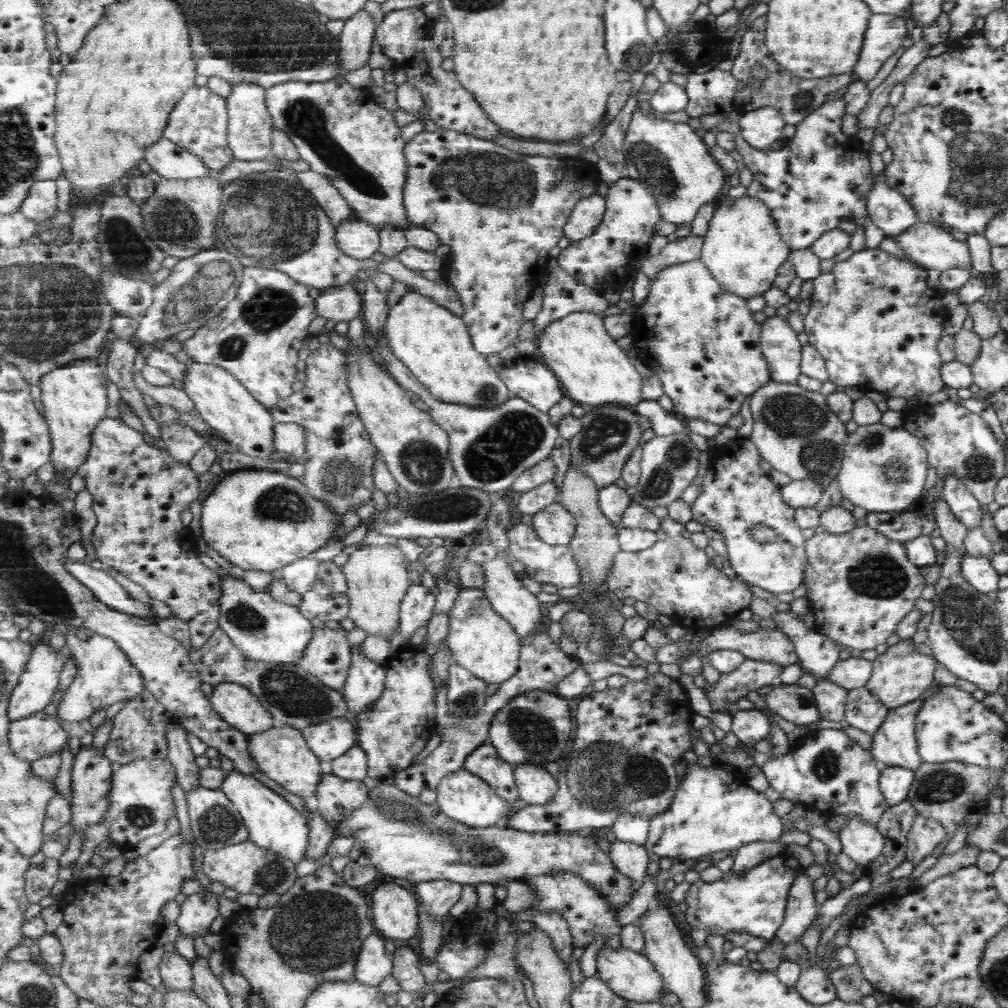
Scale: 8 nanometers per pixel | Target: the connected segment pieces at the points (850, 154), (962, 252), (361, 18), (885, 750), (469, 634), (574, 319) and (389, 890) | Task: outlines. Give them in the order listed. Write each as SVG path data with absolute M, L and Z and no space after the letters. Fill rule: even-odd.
M844 97L828 99L796 125L794 137L786 142L780 152L756 150L740 134L734 135L735 150L743 158L742 166L753 174L746 194L760 199L768 207L776 230L788 248L810 249L824 232L837 228L844 218L862 228L866 249L878 247L887 236L870 221L866 211L868 191L876 183L870 175L872 163L869 153L862 148L860 142L842 131L844 116Z
M916 222L900 236L890 236L896 240L910 259L927 269L940 273L950 268L960 267L971 270L972 257L968 243L958 234L945 232L930 223Z
M365 9L347 20L346 28L339 40L343 47L343 56L339 57L338 79L346 78L346 74L369 66L372 46L377 40L377 29L374 18Z
M936 683L928 687L928 690L915 701L904 703L895 709L889 709L884 722L880 728L873 734L873 746L871 748L871 756L875 761L882 761L887 767L899 766L907 770L916 771L923 764L921 760L918 744L916 740L916 714L920 712L920 706L924 706L924 700L930 698L932 694L936 694L938 686Z
M462 587L460 592L450 612L451 632L447 638L453 661L492 684L502 685L512 680L520 670L523 638L515 626L492 606L486 590ZM468 592L480 592L480 596L466 596Z
M585 311L556 320L544 334L538 348L544 362L560 377L567 396L579 405L620 406L636 410L645 400L644 376L638 372L618 340L608 334L604 318L603 315Z
M394 882L382 883L373 892L373 917L377 920L376 926L379 926L380 931L387 937L398 939L405 944L416 944L414 936L422 929L421 902L418 902L418 898L417 894L414 894L408 888L404 888L404 886L400 886L400 884L394 884Z

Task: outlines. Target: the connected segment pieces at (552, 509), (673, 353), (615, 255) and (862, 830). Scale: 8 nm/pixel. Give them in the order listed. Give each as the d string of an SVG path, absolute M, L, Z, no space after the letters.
M561 502L554 503L533 516L540 537L553 546L571 545L578 530L576 516Z
M700 259L670 266L670 268L666 267L658 275L658 278L654 280L647 300L642 306L638 306L638 311L634 318L637 324L637 330L634 333L636 347L638 348L637 356L662 378L666 394L675 404L675 412L683 418L699 419L712 424L726 425L736 414L739 414L746 398L749 398L761 386L764 386L766 382L770 382L770 371L768 370L768 363L764 358L762 348L763 327L759 322L756 322L753 312L748 309L747 300L727 291L718 280L711 276L709 267L706 267Z
M622 177L612 184L607 194L608 210L596 234L574 242L561 251L559 265L579 282L592 286L601 294L612 286L624 285L634 269L648 255L650 240L658 234L657 226L663 220L659 199L655 192L639 179Z
M849 820L838 836L842 845L841 852L864 868L880 856L884 846L883 834L864 820Z

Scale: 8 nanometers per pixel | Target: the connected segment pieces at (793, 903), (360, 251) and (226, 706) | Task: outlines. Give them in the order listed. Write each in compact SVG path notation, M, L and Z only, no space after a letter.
M805 871L798 875L787 897L784 920L774 936L780 944L784 945L798 941L812 924L817 912L816 891L812 886L812 881L805 876Z
M353 217L336 229L340 246L354 258L371 259L381 250L381 229L370 222Z
M224 682L214 689L210 698L223 718L247 735L263 733L276 727L275 715L247 686Z

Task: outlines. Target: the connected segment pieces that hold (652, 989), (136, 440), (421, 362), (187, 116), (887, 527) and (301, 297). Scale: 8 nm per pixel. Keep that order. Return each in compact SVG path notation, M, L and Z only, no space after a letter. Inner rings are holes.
M606 945L599 952L597 966L597 976L602 977L602 980L624 998L636 1002L666 1003L666 995L669 993L666 979L656 969L655 962L652 962L647 954L623 946L616 950L616 948L608 948Z
M108 418L100 423L94 442L90 458L80 466L79 474L86 479L95 498L94 510L99 522L92 541L98 560L144 586L152 599L162 600L172 608L173 616L191 623L194 646L203 647L221 628L224 572L212 570L202 562L198 540L184 524L184 512L192 510L194 502L202 496L200 475L191 462L176 459L168 448L159 448L147 433L128 426L120 418Z
M409 291L390 312L387 339L394 353L412 369L436 399L444 403L492 409L502 407L515 398L500 370L476 349L467 322L454 311L427 295Z
M209 84L203 86L194 86L188 94L180 100L180 104L176 106L176 110L172 112L171 121L167 130L164 130L164 136L176 141L182 148L188 147L190 151L200 155L208 166L214 171L222 171L228 165L235 161L235 150L232 150L229 129L231 126L231 110L229 102L224 96L216 94Z
M922 499L902 512L877 512L868 515L867 525L902 544L914 538L929 536L937 528L931 506Z
M248 267L239 298L227 307L227 310L209 320L203 328L187 340L185 351L195 360L204 364L223 366L236 375L255 394L256 399L268 409L274 410L280 402L294 394L294 386L298 382L298 362L300 350L307 346L312 335L310 328L316 318L319 318L317 300L310 296L308 285L297 282L290 275L274 267Z

